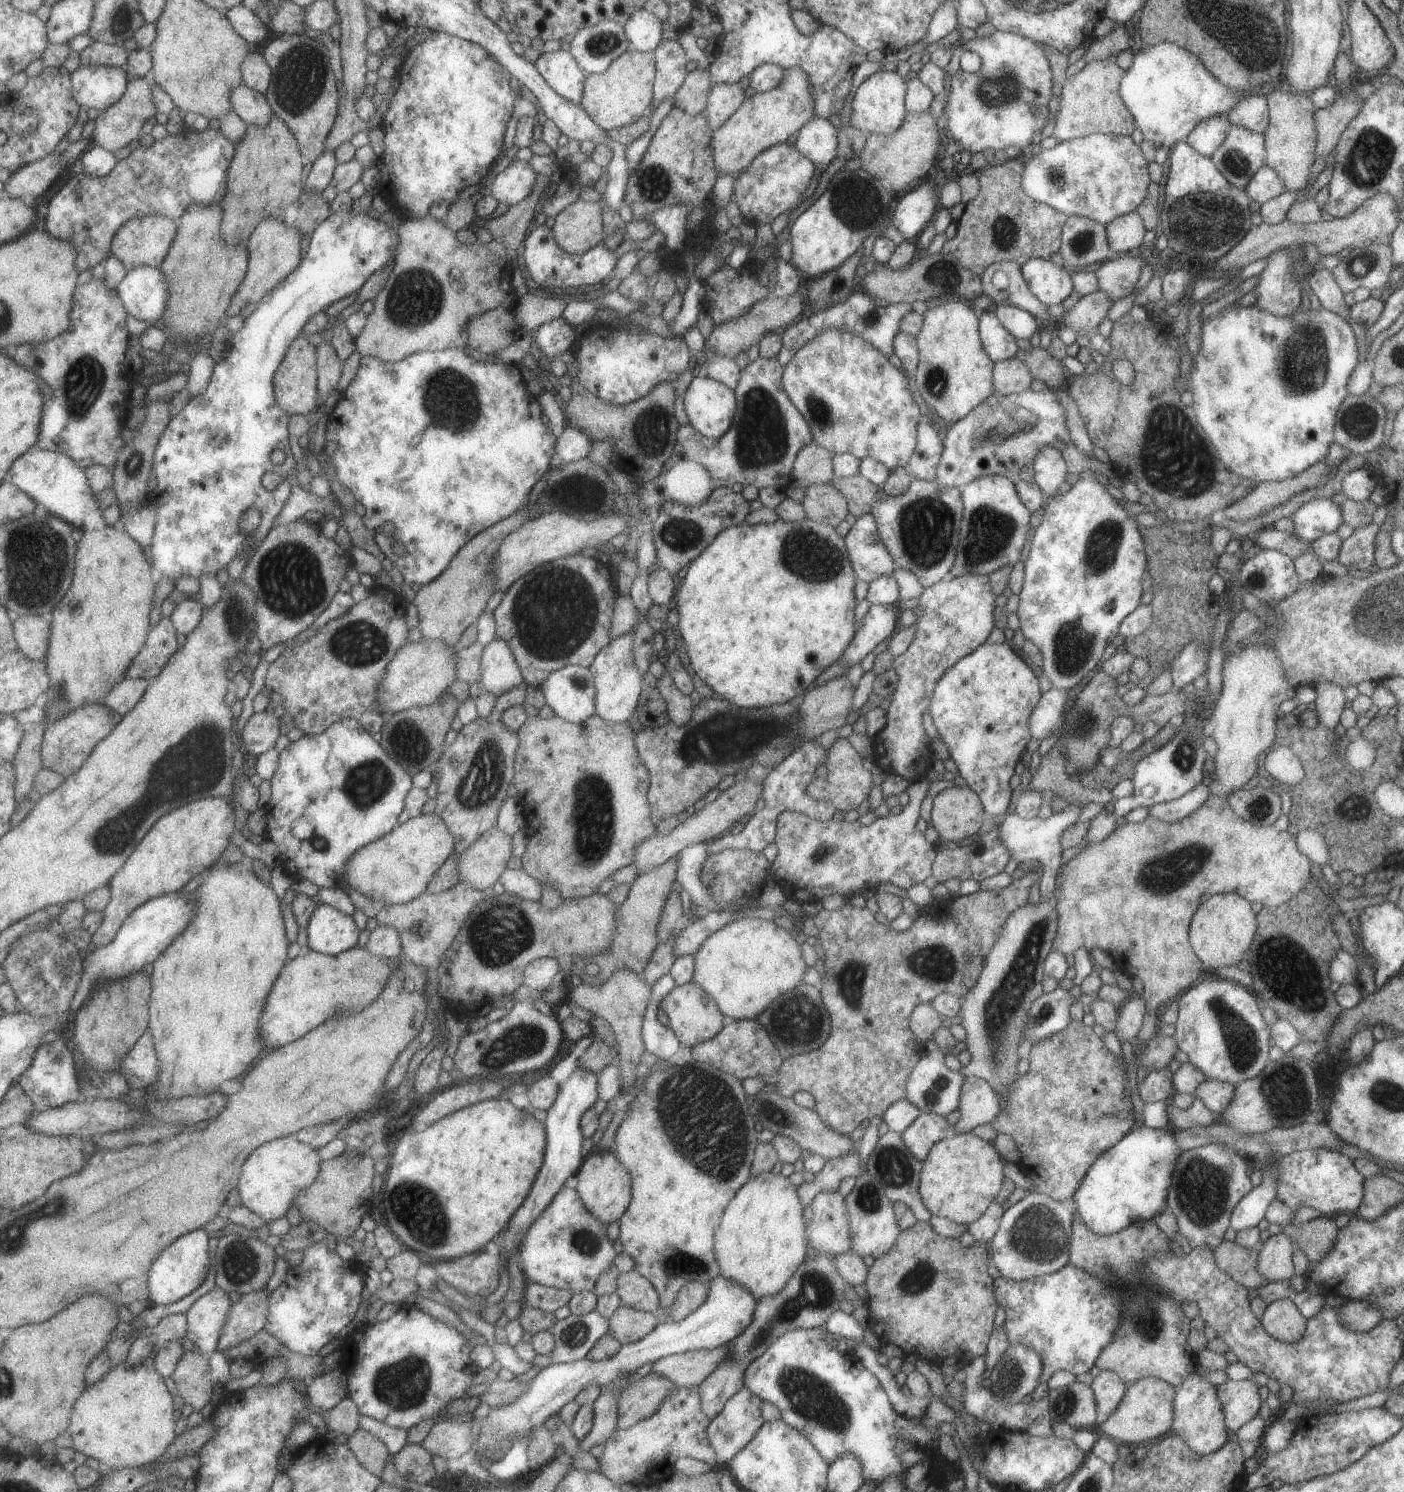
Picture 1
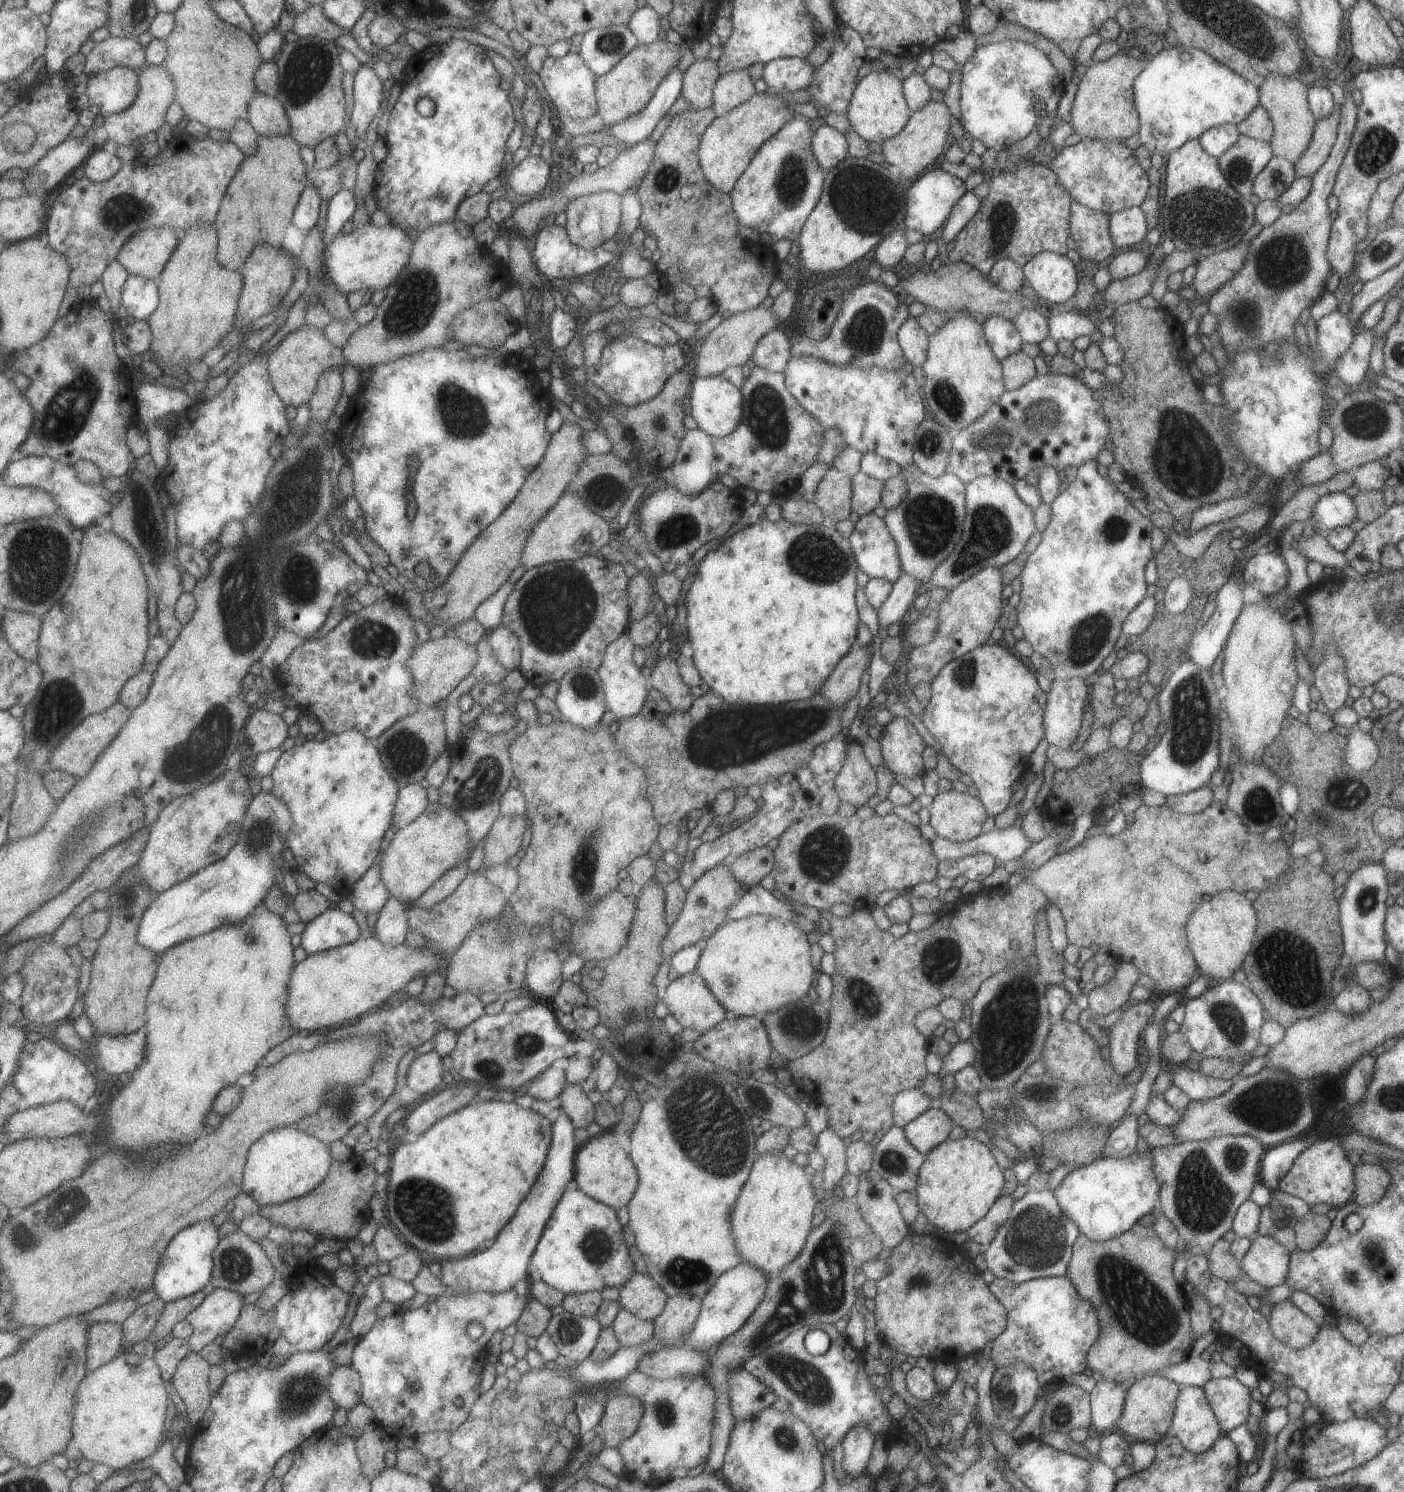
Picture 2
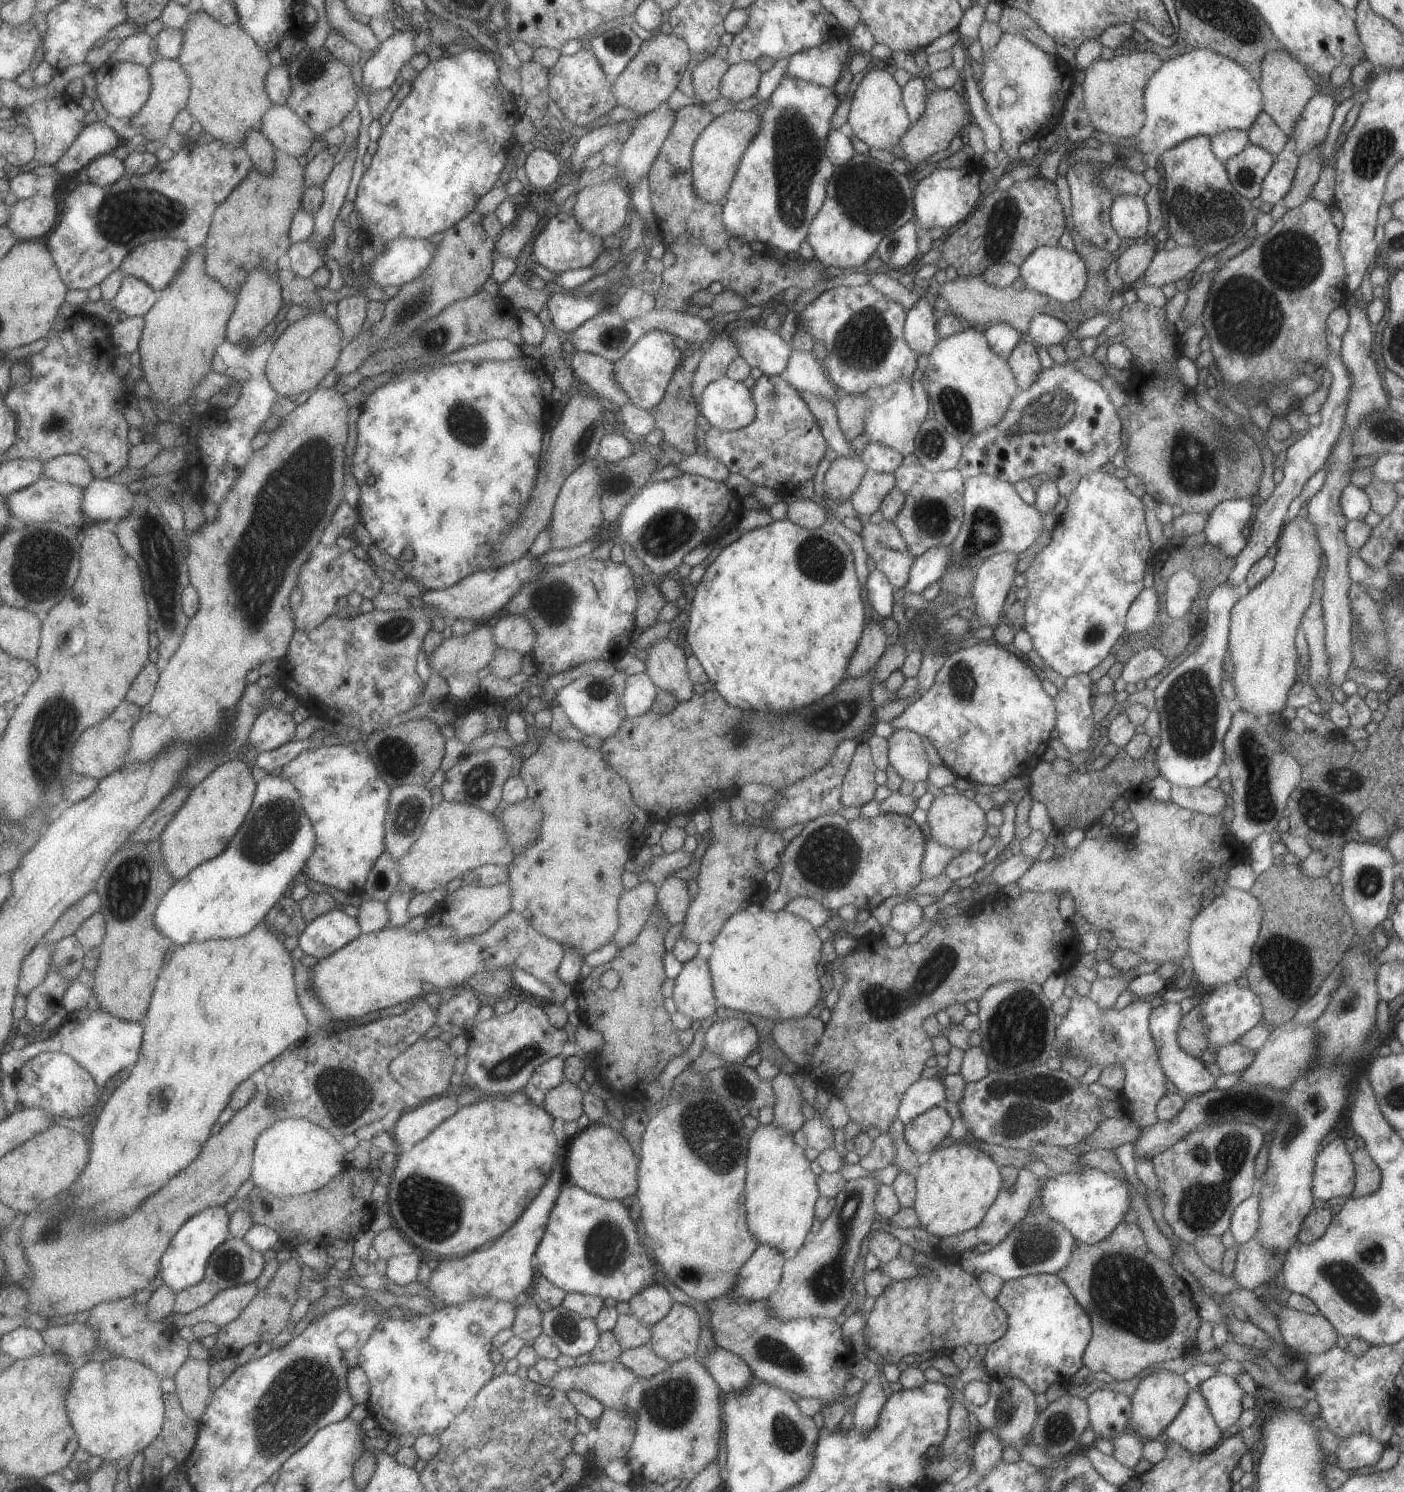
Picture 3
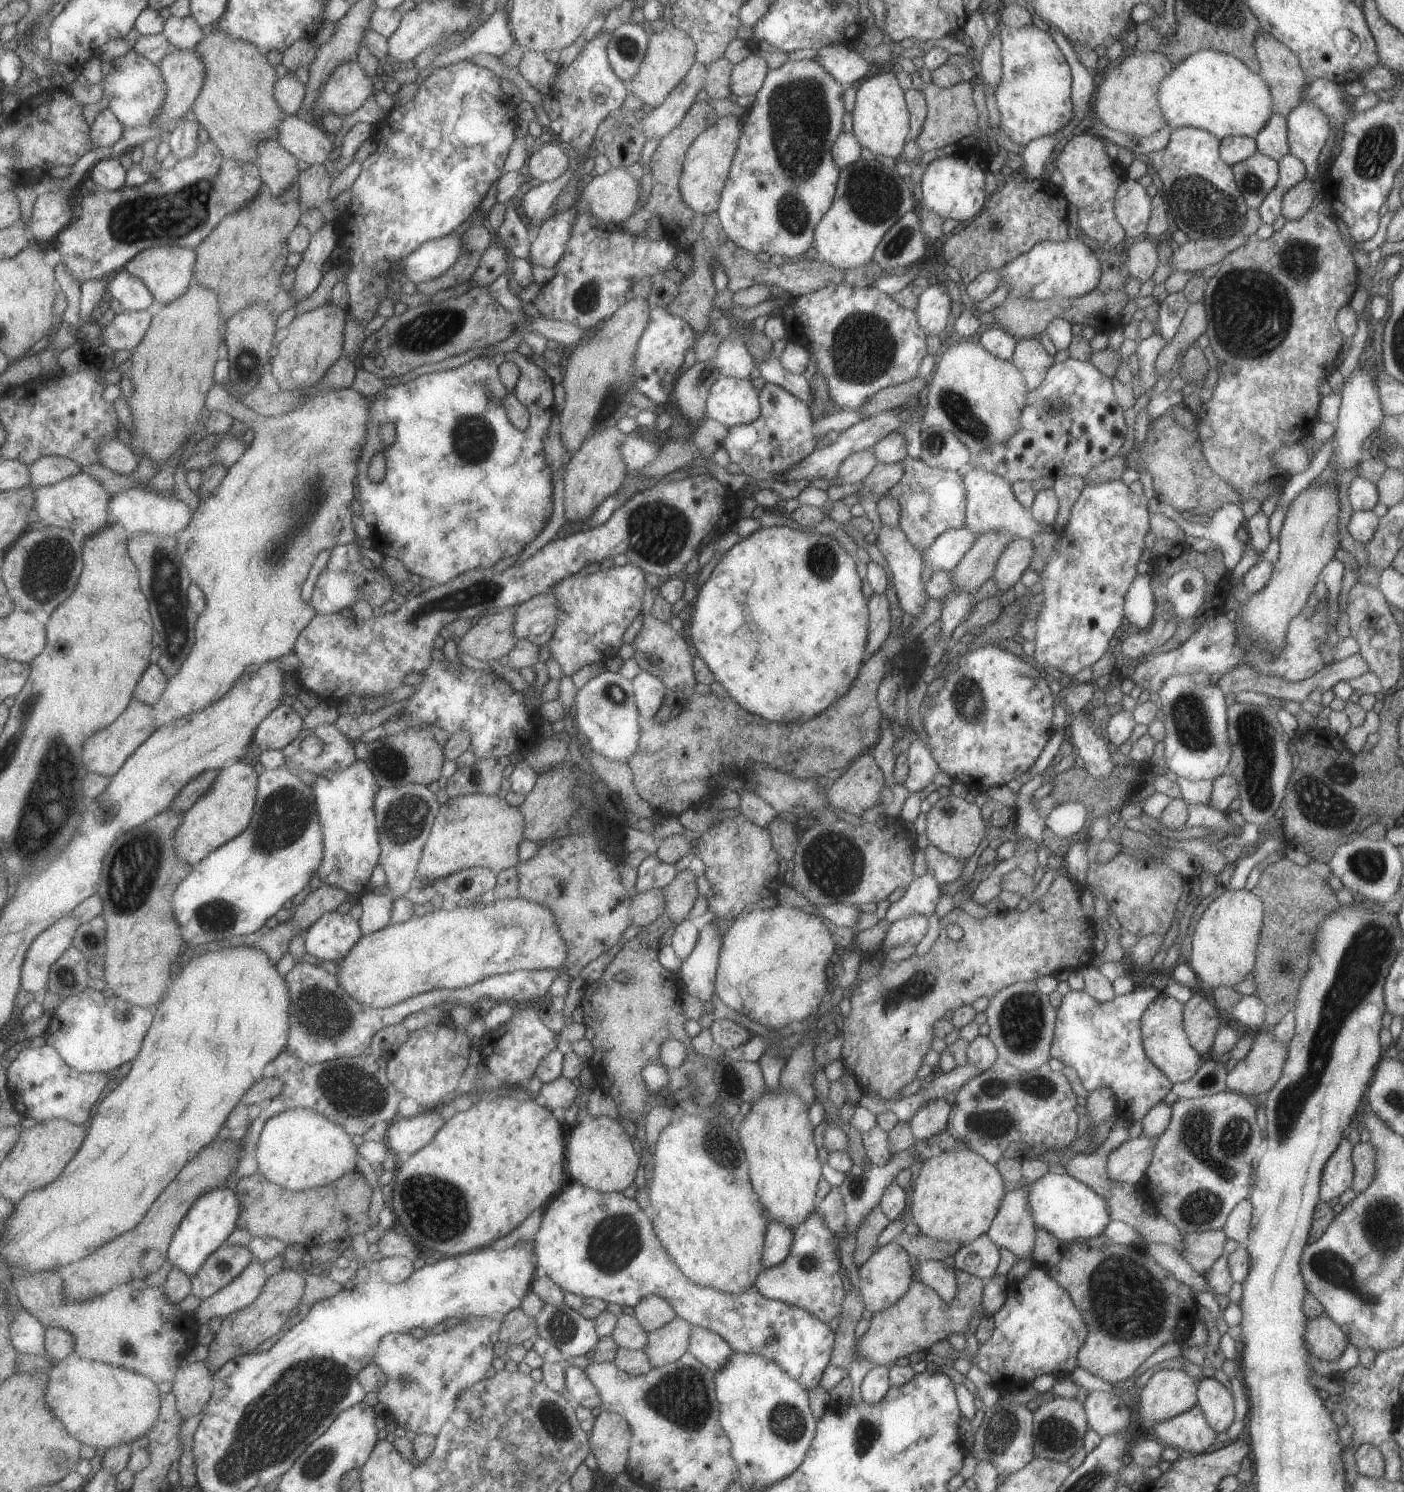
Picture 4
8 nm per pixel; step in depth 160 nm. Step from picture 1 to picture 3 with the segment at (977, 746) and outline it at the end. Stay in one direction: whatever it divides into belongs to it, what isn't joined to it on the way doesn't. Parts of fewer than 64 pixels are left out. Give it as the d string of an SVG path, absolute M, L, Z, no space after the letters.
M979 643L971 646L971 648L952 648L951 653L945 658L945 662L941 664L941 668L937 670L933 685L923 696L919 696L904 704L904 710L896 718L888 722L893 729L903 729L915 732L919 736L928 739L933 748L937 751L937 756L941 759L942 765L949 769L956 777L963 778L971 783L1001 786L1009 778L1017 778L1019 776L1027 776L1029 772L1041 760L1043 752L1048 748L1049 741L1052 739L1053 728L1055 727L1055 710L1053 700L1041 687L1041 681L1031 670L1029 663L1024 658L1017 658L1015 654L1007 652L1002 645Z

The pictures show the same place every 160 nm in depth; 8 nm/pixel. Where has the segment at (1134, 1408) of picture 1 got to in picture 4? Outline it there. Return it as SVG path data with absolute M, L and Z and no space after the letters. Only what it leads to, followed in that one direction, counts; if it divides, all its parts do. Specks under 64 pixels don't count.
M1162 1369L1152 1374L1139 1390L1140 1426L1149 1429L1194 1407L1196 1383L1183 1369Z

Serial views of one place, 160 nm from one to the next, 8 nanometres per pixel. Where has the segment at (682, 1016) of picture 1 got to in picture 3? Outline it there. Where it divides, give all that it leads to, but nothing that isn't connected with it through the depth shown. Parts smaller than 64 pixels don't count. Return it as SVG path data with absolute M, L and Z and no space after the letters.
M696 955L682 964L681 972L673 980L671 999L675 1010L690 1021L711 1017L719 1005L711 988L707 959Z

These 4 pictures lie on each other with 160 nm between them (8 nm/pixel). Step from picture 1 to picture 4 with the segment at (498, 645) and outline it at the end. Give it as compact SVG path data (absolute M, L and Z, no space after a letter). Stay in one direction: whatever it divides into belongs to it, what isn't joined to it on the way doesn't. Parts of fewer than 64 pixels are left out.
M547 590L515 606L512 633L537 646L547 645L556 629L558 600Z

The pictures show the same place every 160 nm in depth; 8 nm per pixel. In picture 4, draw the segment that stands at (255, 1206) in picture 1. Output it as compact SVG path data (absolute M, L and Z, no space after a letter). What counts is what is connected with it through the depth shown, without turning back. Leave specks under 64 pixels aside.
M304 1108L287 1109L281 1114L274 1114L263 1124L256 1148L252 1156L256 1160L257 1171L261 1173L269 1183L287 1187L287 1190L307 1190L315 1187L323 1187L335 1182L345 1173L355 1170L358 1152L351 1142L351 1135L336 1122L323 1118L314 1110Z

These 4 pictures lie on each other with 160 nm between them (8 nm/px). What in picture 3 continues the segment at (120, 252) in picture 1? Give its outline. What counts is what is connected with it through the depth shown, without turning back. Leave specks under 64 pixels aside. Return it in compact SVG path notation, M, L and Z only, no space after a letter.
M163 238L137 246L123 260L120 270L126 277L147 282L155 291L167 288L189 258L185 240Z

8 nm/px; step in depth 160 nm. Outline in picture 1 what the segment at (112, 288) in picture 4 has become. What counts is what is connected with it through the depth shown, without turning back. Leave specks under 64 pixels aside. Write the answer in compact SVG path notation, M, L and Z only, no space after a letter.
M138 266L128 271L118 286L128 313L135 319L153 323L161 319L166 309L168 288L164 274L150 266Z

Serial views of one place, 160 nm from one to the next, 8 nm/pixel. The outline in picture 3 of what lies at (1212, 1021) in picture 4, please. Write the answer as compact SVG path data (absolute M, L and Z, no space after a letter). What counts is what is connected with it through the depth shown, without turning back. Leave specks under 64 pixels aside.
M1196 1004L1194 1007L1181 1016L1181 1022L1177 1026L1176 1040L1179 1048L1187 1052L1189 1056L1200 1059L1201 1054L1207 1048L1207 1038L1203 1034L1203 1024L1201 1024L1201 1012Z

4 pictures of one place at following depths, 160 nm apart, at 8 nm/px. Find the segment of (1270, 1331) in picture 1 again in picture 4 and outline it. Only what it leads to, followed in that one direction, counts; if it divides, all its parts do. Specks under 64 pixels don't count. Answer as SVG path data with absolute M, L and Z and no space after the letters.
M1325 1314L1307 1319L1303 1338L1308 1354L1322 1361L1337 1360L1349 1343L1339 1325Z

